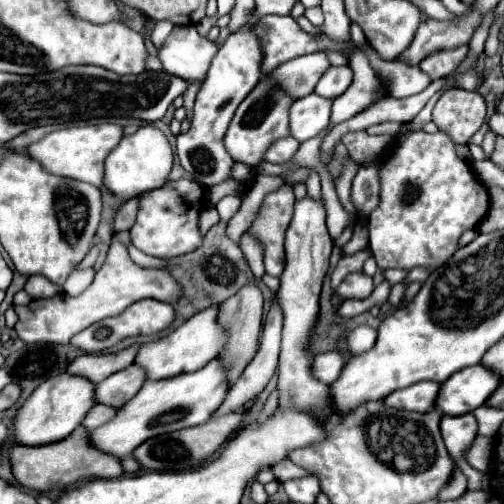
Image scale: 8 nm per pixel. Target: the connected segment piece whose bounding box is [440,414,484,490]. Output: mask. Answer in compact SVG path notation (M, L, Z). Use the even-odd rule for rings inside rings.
M474 414L442 416L440 430L442 430L442 438L444 438L448 454L452 456L456 466L462 470L471 484L471 488L468 487L467 490L480 490L481 479L484 477L484 474L472 468L468 464L468 460L466 460L466 452L468 452L468 448L472 446L474 438L476 438Z

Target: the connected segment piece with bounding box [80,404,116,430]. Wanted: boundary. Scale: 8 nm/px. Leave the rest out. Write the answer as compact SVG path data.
M96 404L82 420L80 426L84 426L86 430L94 430L96 426L102 426L104 422L108 422L108 418L112 418L112 414L116 412L116 408L110 408L110 406L100 406Z

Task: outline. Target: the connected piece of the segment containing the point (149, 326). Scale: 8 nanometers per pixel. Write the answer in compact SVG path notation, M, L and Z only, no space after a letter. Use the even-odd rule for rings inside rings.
M138 300L132 306L128 306L122 314L112 316L112 318L104 318L92 326L88 326L86 330L82 330L80 334L76 334L72 338L72 344L82 348L84 352L108 352L114 344L118 344L124 338L136 338L136 336L150 336L150 334L158 334L162 330L166 330L172 322L174 322L174 306L166 304L166 302L158 302L158 300Z

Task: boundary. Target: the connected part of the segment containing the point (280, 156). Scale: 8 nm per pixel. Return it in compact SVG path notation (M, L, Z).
M282 138L268 148L268 152L264 154L264 160L272 162L272 164L286 164L296 154L298 146L300 146L300 142L296 142L294 138Z

